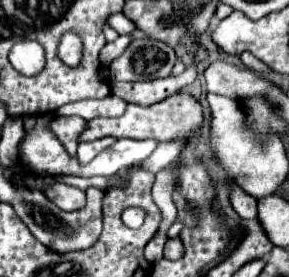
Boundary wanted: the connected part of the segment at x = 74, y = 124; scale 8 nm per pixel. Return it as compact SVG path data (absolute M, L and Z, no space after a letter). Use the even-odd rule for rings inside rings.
M56 117L51 120L50 129L54 129L58 139L64 143L68 153L74 157L76 147L78 147L76 141L78 141L80 129L84 129L84 125L86 125L86 121L82 121L80 117Z

